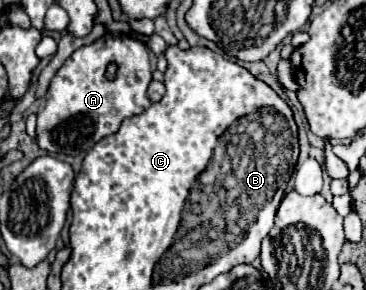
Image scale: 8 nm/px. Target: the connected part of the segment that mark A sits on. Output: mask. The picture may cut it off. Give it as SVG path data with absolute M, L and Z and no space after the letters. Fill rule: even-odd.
M105 34L97 42L75 50L57 70L45 96L45 106L37 114L37 144L55 156L77 156L91 150L101 138L115 134L121 122L149 108L147 86L151 64L147 46L135 36ZM115 60L119 70L113 82L105 80L105 66Z

